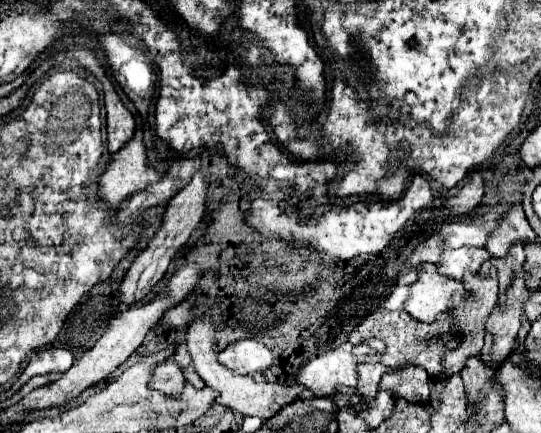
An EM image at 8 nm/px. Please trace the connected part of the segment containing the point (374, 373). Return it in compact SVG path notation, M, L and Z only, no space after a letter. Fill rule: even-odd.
M380 362L376 364L358 364L358 390L360 390L360 398L354 404L356 414L360 410L366 410L368 404L374 400L376 396L376 386L380 382L380 378L384 374L390 374L392 370Z

